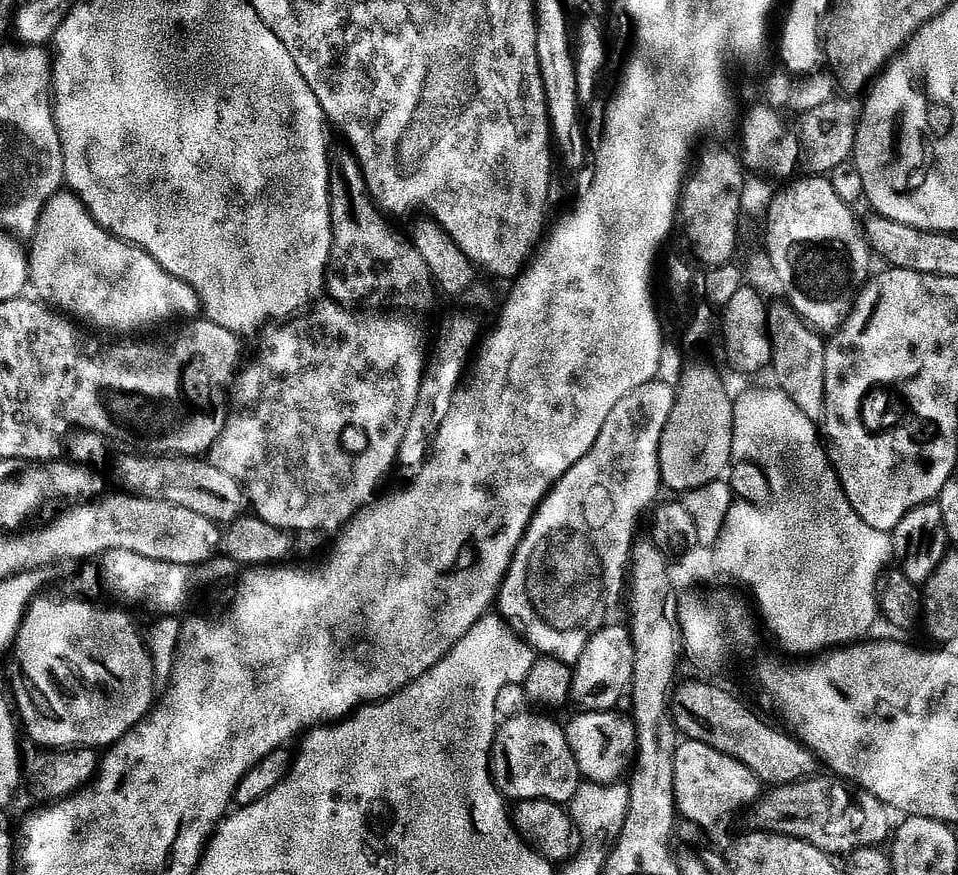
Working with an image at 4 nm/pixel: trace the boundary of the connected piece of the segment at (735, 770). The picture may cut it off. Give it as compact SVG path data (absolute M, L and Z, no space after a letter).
M683 739L674 754L671 755L670 773L673 778L672 788L678 788L674 796L680 796L677 806L684 806L683 817L691 823L695 818L704 818L700 814L702 804L716 804L720 798L726 804L736 804L743 809L748 800L755 801L760 794L760 782L752 775L749 768L736 759L718 751L716 748L696 740Z

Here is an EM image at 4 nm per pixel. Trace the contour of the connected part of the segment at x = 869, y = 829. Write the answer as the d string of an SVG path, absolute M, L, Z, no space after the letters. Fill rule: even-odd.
M819 772L797 782L775 785L753 805L751 825L763 831L808 841L827 855L840 852L842 856L847 856L860 848L887 843L898 823L896 810L889 809L888 804L880 801L874 806L862 802L858 806L860 818L856 822L854 802L847 787L849 785L841 777L830 772ZM800 803L802 806L798 810Z

